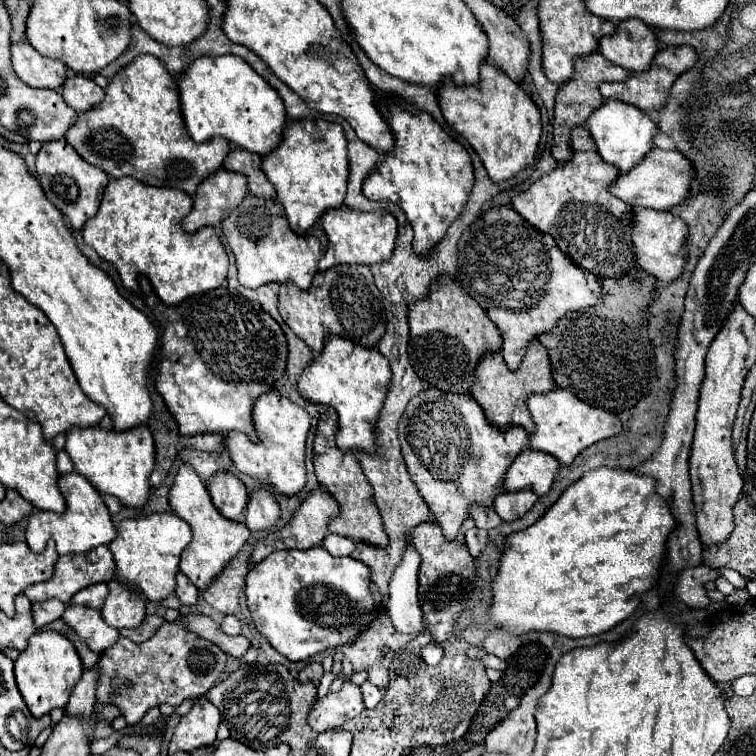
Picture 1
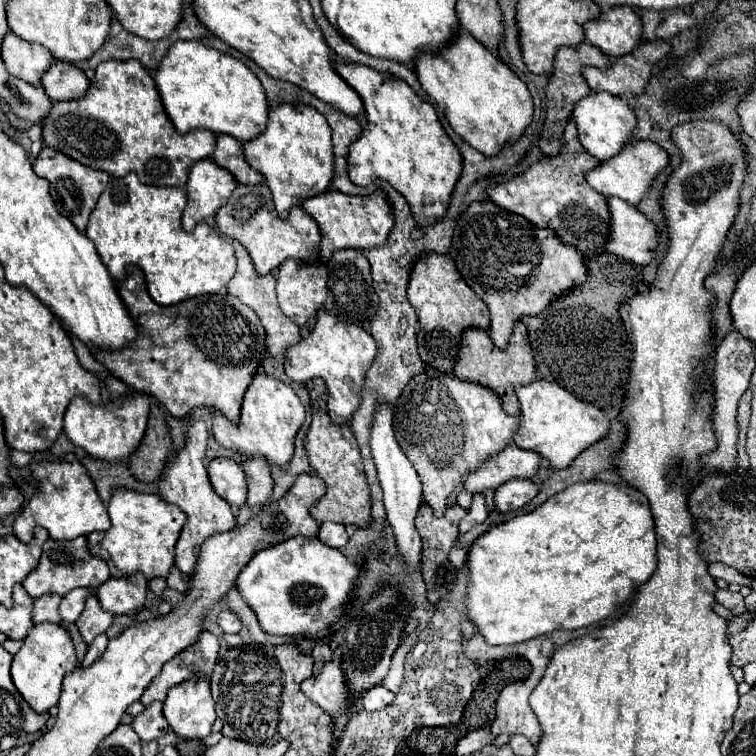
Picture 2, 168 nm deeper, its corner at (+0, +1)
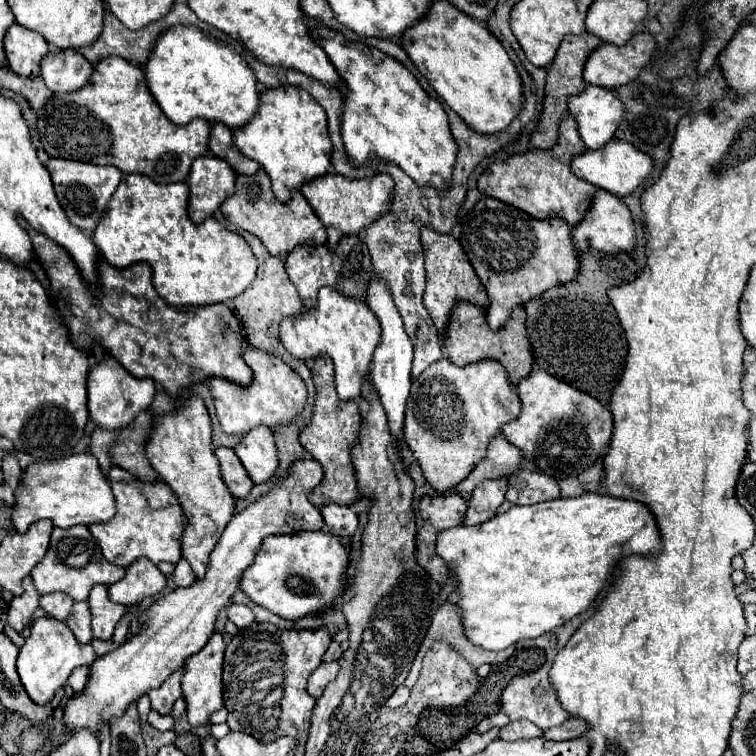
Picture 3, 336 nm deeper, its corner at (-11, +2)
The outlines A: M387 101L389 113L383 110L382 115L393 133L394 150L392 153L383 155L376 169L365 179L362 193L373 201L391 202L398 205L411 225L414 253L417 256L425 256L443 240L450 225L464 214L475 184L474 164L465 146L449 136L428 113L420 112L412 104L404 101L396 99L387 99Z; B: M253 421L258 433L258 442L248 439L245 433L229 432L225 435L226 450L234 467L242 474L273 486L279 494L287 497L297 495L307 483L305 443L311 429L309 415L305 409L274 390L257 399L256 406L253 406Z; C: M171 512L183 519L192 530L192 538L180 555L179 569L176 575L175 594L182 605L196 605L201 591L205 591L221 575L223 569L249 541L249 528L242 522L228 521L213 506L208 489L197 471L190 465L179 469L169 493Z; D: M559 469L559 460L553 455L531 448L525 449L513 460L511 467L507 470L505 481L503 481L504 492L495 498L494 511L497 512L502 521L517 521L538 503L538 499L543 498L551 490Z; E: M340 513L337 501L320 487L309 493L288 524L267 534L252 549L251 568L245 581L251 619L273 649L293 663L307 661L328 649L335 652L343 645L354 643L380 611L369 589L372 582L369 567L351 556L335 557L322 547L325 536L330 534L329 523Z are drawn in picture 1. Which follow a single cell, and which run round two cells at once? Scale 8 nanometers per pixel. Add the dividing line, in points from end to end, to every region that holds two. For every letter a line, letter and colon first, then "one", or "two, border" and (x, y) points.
A: one
B: one
C: two, border (180, 572), (187, 577), (199, 592)
D: two, border (504, 491), (531, 489), (540, 497)
E: two, border (321, 546), (313, 546), (308, 549), (274, 551), (251, 565)

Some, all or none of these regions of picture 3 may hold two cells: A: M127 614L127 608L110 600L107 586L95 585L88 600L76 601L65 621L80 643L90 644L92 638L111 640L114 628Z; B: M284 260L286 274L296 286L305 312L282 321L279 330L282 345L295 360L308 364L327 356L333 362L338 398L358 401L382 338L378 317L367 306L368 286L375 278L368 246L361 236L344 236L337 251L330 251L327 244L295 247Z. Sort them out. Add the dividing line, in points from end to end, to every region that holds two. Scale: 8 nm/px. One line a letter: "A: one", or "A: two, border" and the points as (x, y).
A: two, border (87, 600), (90, 619), (93, 637)
B: two, border (366, 304), (324, 285), (317, 293), (316, 305), (305, 310)

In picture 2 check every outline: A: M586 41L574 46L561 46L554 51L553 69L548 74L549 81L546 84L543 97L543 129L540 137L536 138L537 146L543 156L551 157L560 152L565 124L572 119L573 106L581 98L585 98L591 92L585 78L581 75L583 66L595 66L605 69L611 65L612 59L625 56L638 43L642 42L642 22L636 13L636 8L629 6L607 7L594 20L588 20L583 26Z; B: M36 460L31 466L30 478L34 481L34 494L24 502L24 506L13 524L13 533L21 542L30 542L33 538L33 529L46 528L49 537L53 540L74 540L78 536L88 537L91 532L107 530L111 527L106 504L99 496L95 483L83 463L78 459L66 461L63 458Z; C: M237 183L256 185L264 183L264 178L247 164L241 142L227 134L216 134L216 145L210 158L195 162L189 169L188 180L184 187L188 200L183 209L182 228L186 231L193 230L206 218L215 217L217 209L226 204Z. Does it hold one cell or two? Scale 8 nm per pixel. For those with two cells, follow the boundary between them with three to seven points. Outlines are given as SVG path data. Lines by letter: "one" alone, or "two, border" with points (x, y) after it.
A: two, border (585, 41), (598, 47), (611, 59)
B: one
C: two, border (210, 156), (224, 168), (237, 182)

